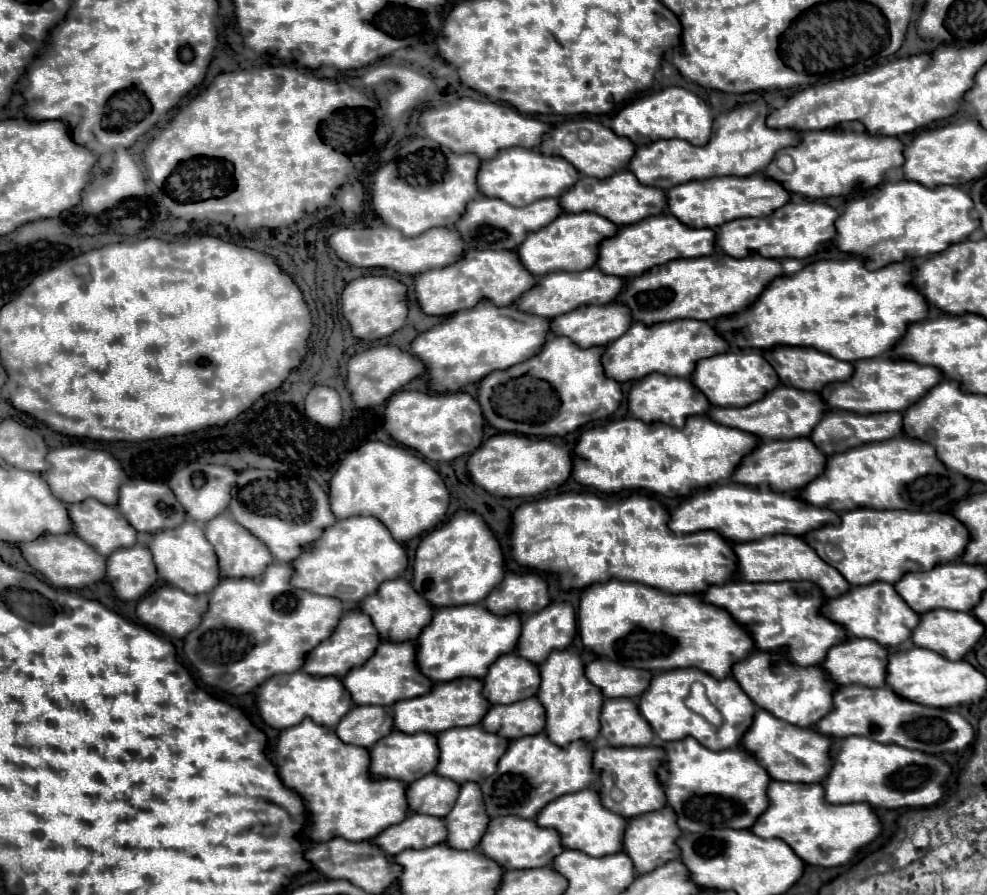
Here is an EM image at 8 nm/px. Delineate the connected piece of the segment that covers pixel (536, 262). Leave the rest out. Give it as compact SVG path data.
M580 212L572 216L560 214L552 224L546 228L528 234L526 242L520 244L518 256L522 264L534 274L534 276L544 276L548 272L556 270L566 270L566 272L580 272L586 268L592 268L596 264L596 244L604 240L604 236L612 236L618 226L606 220L604 216L598 216L594 212Z

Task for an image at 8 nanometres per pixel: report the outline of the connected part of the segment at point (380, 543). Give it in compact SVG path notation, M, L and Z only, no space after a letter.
M352 516L326 528L322 538L314 542L312 552L300 554L292 566L296 570L292 578L296 588L334 596L348 606L356 606L374 594L382 582L398 578L408 566L408 556L404 546L392 538L380 520L374 516Z

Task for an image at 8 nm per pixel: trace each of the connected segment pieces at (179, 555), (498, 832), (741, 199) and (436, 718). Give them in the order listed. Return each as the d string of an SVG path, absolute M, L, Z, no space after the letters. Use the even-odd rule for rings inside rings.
M192 520L184 522L178 528L154 534L148 546L152 550L160 578L164 578L170 586L182 588L184 592L192 592L192 594L208 594L222 578L216 552L212 552L212 544L208 544L204 530Z
M500 816L500 820L490 820L478 848L506 870L548 866L560 852L564 852L560 834L554 828L542 828L534 820L520 820L520 816Z
M762 172L752 176L716 176L708 180L692 180L668 190L668 208L680 222L692 228L718 228L724 222L748 218L748 216L768 216L776 208L782 208L790 200L790 192L784 192L776 180L768 180Z
M452 680L452 684L436 684L430 694L400 700L394 704L394 728L406 734L416 732L444 732L448 728L456 726L474 726L482 722L486 712L490 710L488 700L484 700L484 694L480 692L482 680Z

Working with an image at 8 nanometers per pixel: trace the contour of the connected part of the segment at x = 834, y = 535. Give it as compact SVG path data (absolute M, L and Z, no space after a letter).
M858 508L842 514L840 524L826 524L804 536L822 560L834 566L852 586L890 582L908 572L958 560L970 542L968 528L950 512L904 512Z

